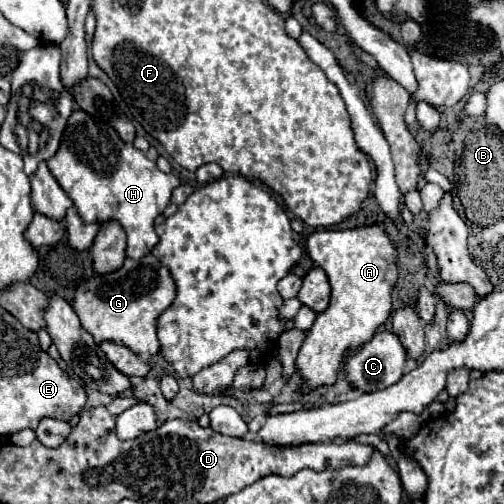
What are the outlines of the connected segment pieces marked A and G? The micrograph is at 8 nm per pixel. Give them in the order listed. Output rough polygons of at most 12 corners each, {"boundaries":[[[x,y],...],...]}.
{"boundaries":[[[383,225],[319,229],[327,273],[295,369],[299,391],[333,385],[345,353],[391,313],[397,253]],[[153,257],[85,279],[71,307],[95,343],[155,355],[175,299]]]}

